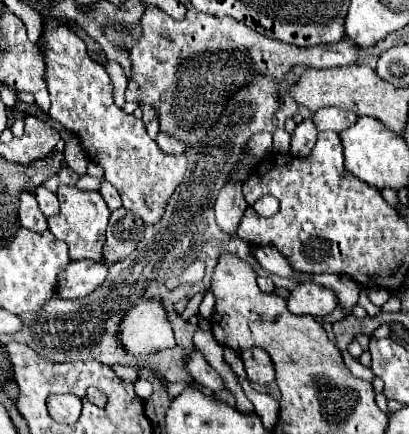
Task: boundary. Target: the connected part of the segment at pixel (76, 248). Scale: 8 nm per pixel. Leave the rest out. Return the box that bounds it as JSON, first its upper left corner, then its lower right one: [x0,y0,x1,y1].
[48,186,110,260]

